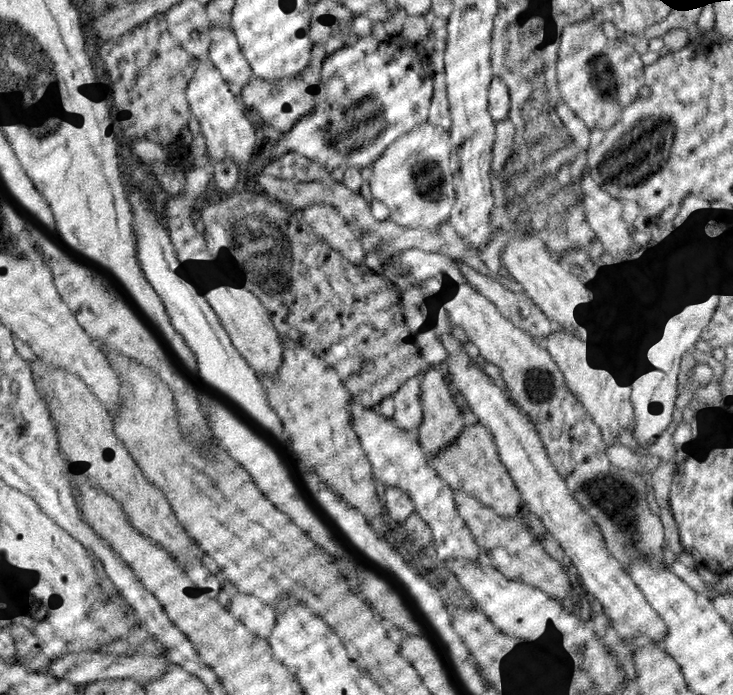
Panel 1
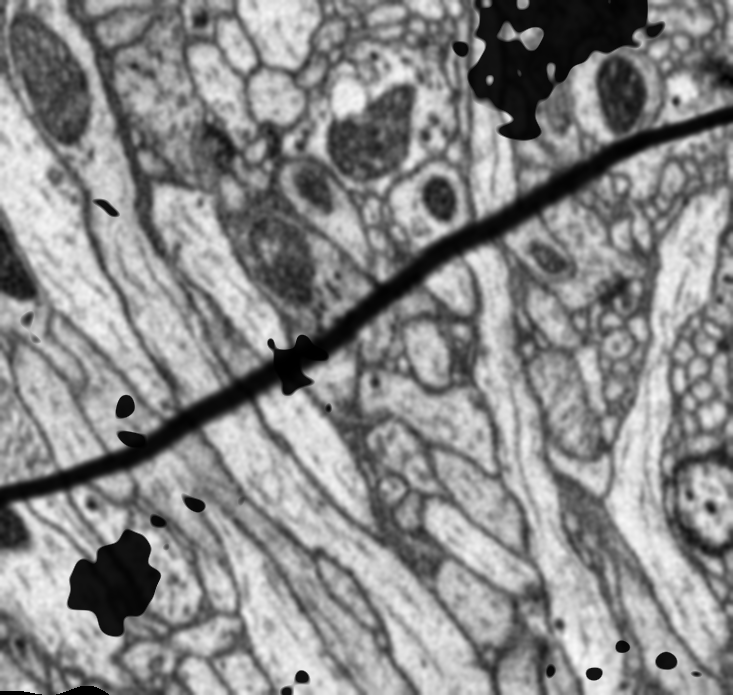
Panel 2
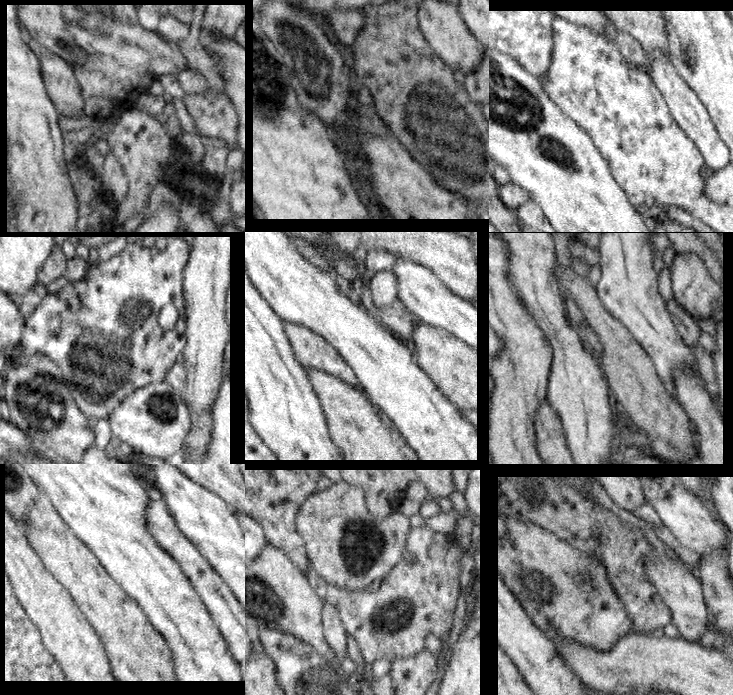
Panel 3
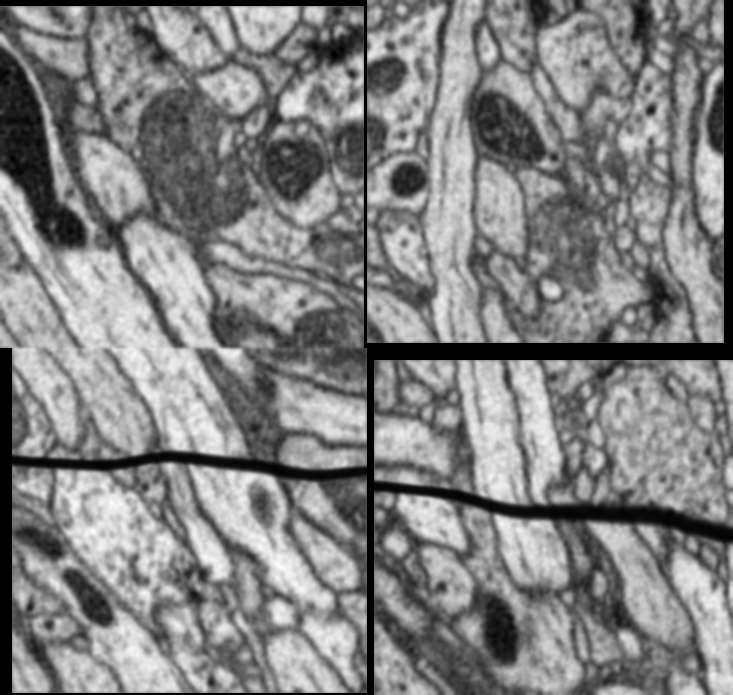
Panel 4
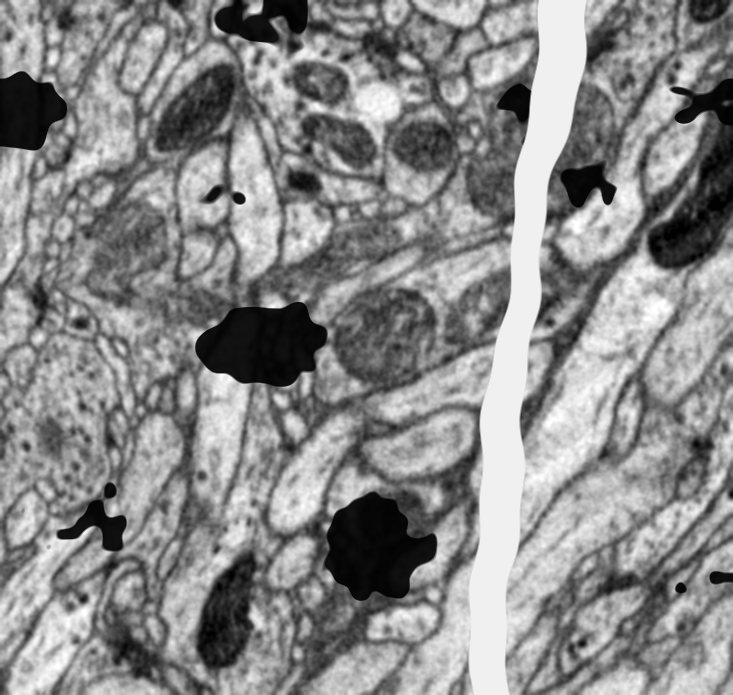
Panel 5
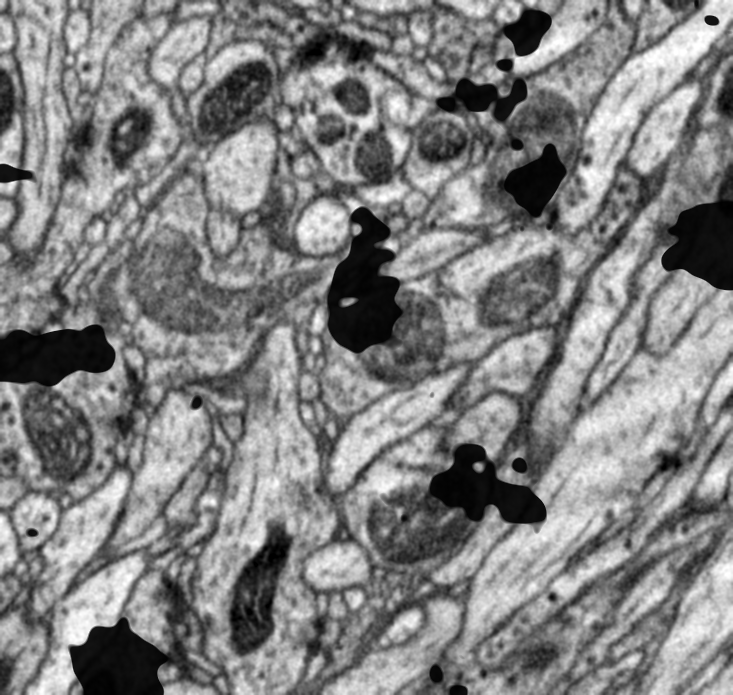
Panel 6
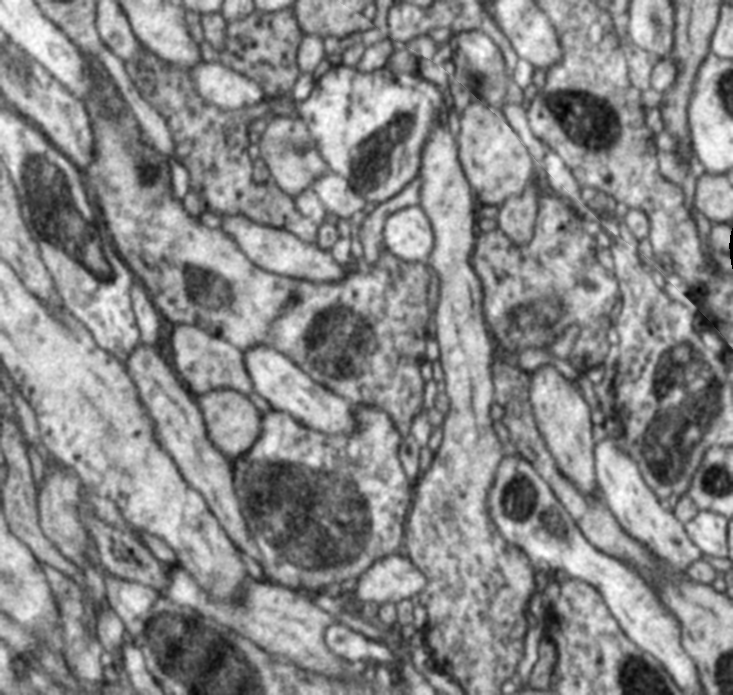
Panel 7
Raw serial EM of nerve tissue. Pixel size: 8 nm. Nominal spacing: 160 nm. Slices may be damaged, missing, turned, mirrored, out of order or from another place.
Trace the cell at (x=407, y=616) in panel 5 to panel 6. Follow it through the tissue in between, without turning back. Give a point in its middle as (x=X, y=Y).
(x=408, y=619)

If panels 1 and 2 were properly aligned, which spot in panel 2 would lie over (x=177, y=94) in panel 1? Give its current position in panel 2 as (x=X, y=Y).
(x=191, y=93)

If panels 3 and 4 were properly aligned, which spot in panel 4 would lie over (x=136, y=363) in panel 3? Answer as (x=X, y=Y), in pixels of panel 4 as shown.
(x=385, y=127)

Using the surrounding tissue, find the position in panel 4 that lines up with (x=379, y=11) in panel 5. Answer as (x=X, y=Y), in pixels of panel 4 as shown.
(x=328, y=23)

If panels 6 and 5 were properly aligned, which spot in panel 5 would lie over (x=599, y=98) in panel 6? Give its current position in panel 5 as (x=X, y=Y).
(x=626, y=101)

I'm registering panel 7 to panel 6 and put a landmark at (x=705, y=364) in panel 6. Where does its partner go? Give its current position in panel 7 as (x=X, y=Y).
(x=35, y=371)

